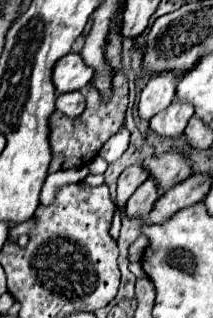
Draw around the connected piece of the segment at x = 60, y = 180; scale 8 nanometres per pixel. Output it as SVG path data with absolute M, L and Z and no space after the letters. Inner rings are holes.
M83 166L83 168L73 168L73 170L59 170L59 172L53 172L47 176L47 182L43 186L43 192L41 192L41 204L49 204L53 202L53 198L57 196L57 192L67 186L67 184L75 184L79 180L83 180L85 176L89 174L89 168Z

